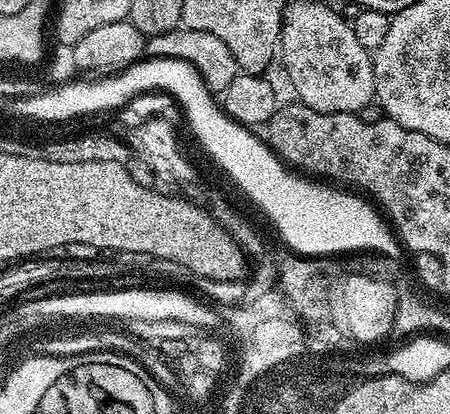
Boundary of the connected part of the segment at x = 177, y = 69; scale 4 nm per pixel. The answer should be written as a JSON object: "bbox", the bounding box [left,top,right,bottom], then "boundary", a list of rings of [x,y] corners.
{"bbox":[104,57,401,260],"boundary":[[[145,57],[124,71],[126,76],[117,72],[113,74],[116,82],[104,86],[104,98],[129,101],[128,94],[135,97],[148,91],[164,91],[172,95],[197,138],[206,144],[207,154],[260,208],[289,251],[301,256],[344,256],[349,252],[373,250],[373,255],[389,260],[399,256],[401,243],[375,205],[357,193],[294,171],[269,148],[267,141],[224,112],[190,64],[173,58]]]}

